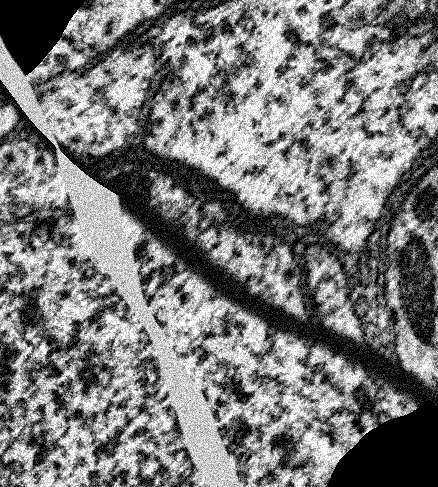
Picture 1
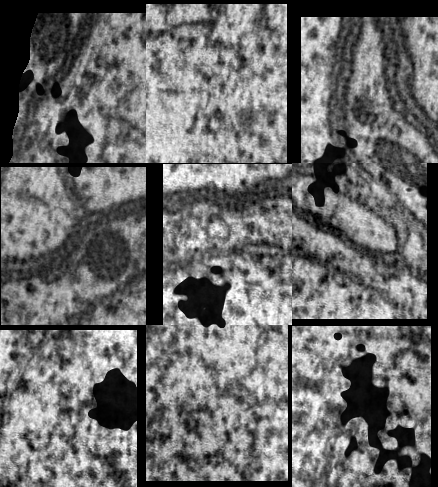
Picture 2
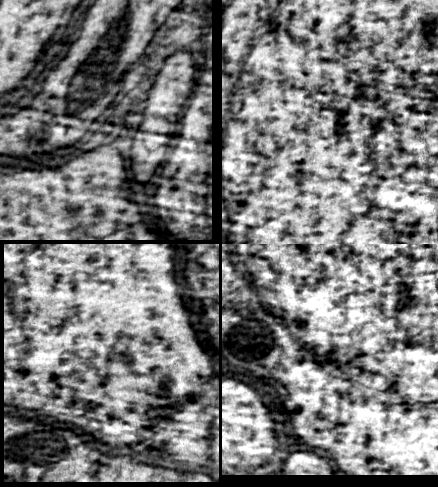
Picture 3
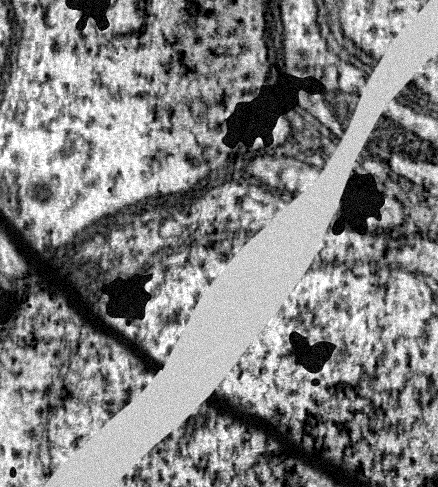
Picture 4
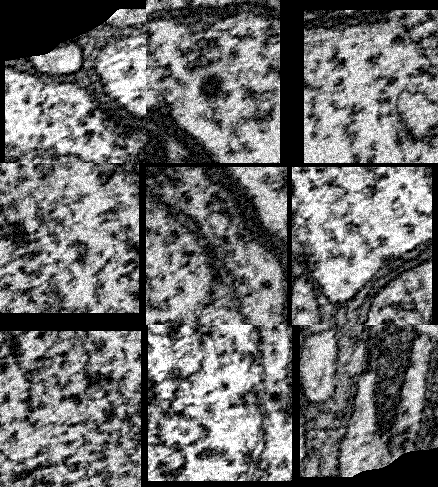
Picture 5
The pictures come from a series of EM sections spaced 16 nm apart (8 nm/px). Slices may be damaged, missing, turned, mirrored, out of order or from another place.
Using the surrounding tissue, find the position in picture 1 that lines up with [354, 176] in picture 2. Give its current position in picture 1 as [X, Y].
[372, 293]

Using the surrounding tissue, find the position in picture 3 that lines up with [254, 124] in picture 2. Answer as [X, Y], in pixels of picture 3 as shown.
[83, 223]

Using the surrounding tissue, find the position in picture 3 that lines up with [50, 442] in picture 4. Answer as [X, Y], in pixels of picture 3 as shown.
[437, 399]

